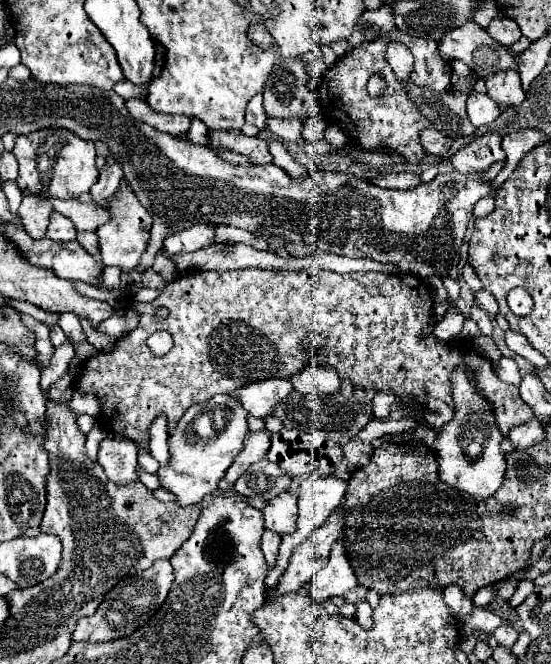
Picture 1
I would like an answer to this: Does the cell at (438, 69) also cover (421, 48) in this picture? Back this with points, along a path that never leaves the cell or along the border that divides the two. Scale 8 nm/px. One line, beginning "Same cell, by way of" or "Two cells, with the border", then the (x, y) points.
Same cell, by way of (432, 60)

